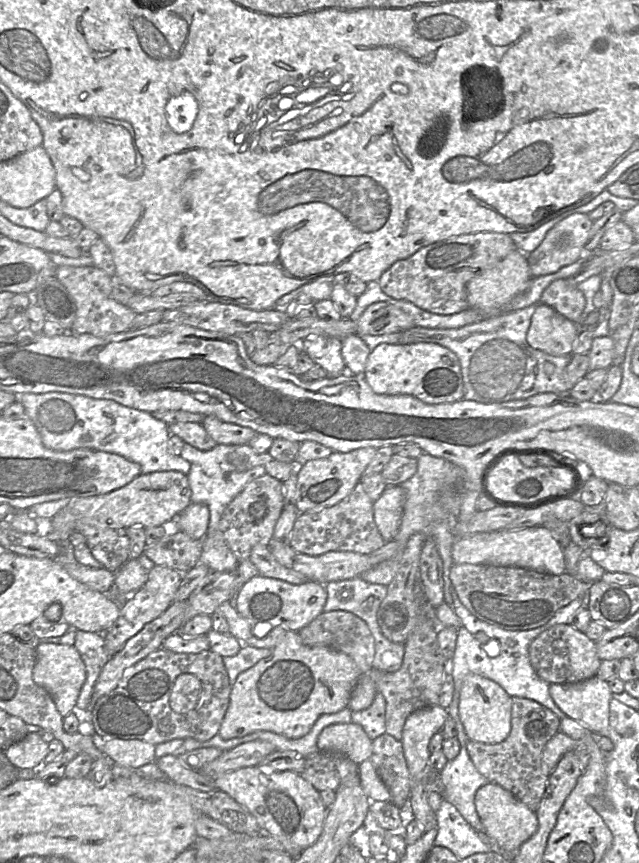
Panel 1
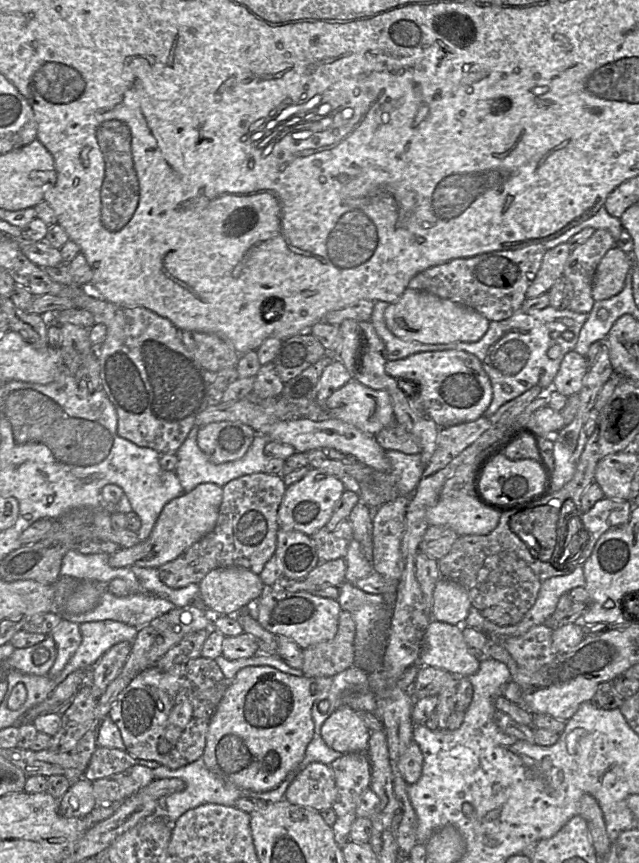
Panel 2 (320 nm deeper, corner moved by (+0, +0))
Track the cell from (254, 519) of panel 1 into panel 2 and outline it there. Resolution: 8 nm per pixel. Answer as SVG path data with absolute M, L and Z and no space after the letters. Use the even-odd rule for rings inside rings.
M265 473L244 475L223 487L223 499L214 529L175 560L157 570L160 580L170 588L199 584L213 569L243 567L260 575L275 554L279 530L278 509L287 486L282 477Z

